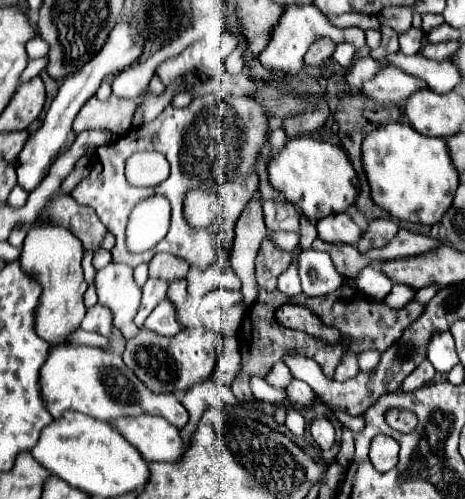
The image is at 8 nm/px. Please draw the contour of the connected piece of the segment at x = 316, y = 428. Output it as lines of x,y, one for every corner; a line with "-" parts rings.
319,417
313,419
309,431
311,431
313,441
315,441
321,449
329,449
329,447
335,443
335,429
333,429
333,425
331,425
329,419
319,419

